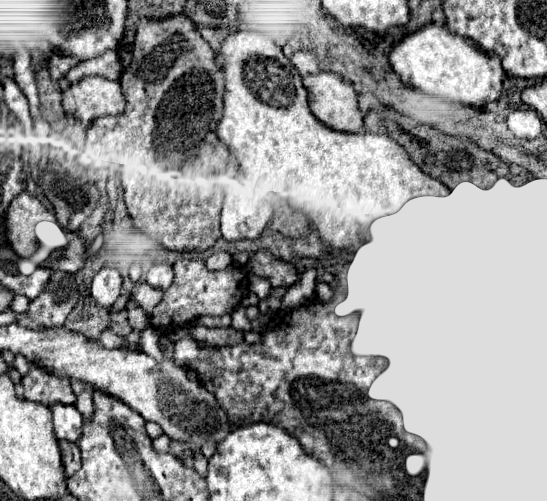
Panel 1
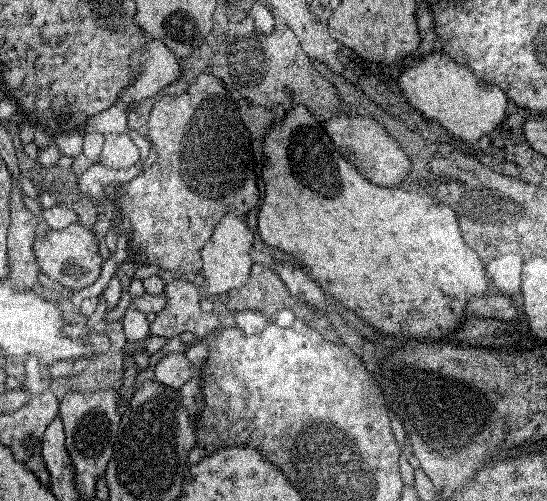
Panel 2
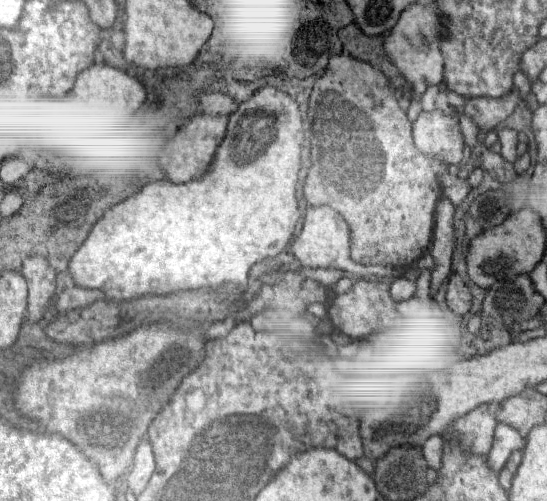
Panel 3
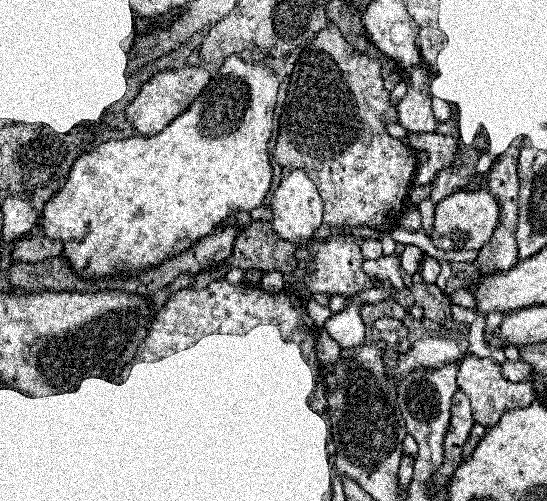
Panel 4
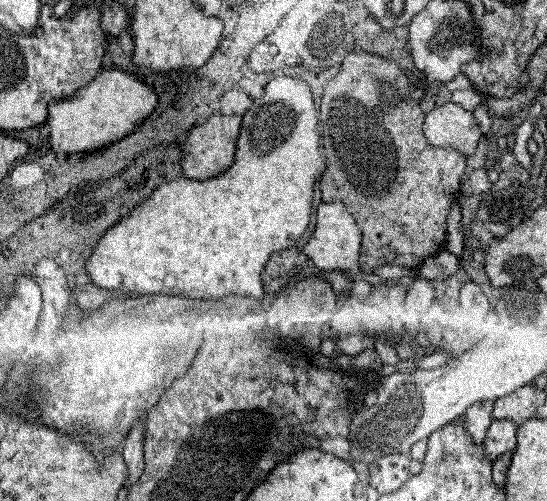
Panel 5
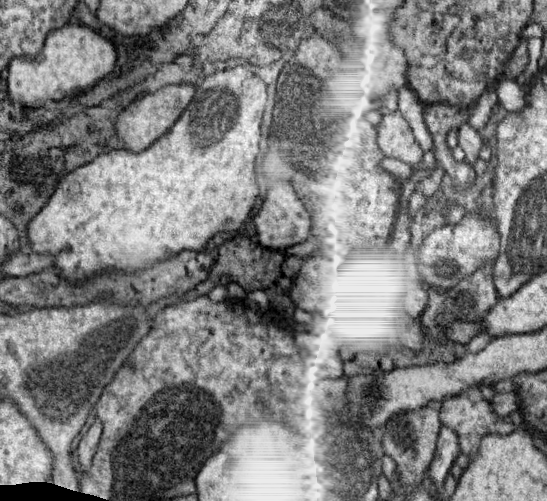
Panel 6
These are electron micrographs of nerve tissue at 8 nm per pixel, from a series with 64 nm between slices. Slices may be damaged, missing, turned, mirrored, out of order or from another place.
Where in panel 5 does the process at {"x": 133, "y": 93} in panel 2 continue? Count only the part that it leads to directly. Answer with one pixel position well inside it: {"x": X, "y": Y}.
{"x": 440, "y": 38}

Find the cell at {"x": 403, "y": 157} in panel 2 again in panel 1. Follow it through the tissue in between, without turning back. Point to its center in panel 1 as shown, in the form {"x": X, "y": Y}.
{"x": 332, "y": 99}

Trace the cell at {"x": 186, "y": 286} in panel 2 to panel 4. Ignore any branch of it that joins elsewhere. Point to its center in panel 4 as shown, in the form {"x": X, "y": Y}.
{"x": 339, "y": 265}

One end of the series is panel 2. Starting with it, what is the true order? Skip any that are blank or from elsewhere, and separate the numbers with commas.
2, 4, 6, 3, 5, 1

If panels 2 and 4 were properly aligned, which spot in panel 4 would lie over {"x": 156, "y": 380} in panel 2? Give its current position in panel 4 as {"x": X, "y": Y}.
{"x": 361, "y": 342}

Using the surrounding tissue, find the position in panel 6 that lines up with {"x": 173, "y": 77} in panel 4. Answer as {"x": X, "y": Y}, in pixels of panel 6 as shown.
{"x": 156, "y": 93}

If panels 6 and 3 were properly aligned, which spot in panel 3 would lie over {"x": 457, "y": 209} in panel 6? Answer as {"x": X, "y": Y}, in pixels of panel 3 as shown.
{"x": 496, "y": 207}

